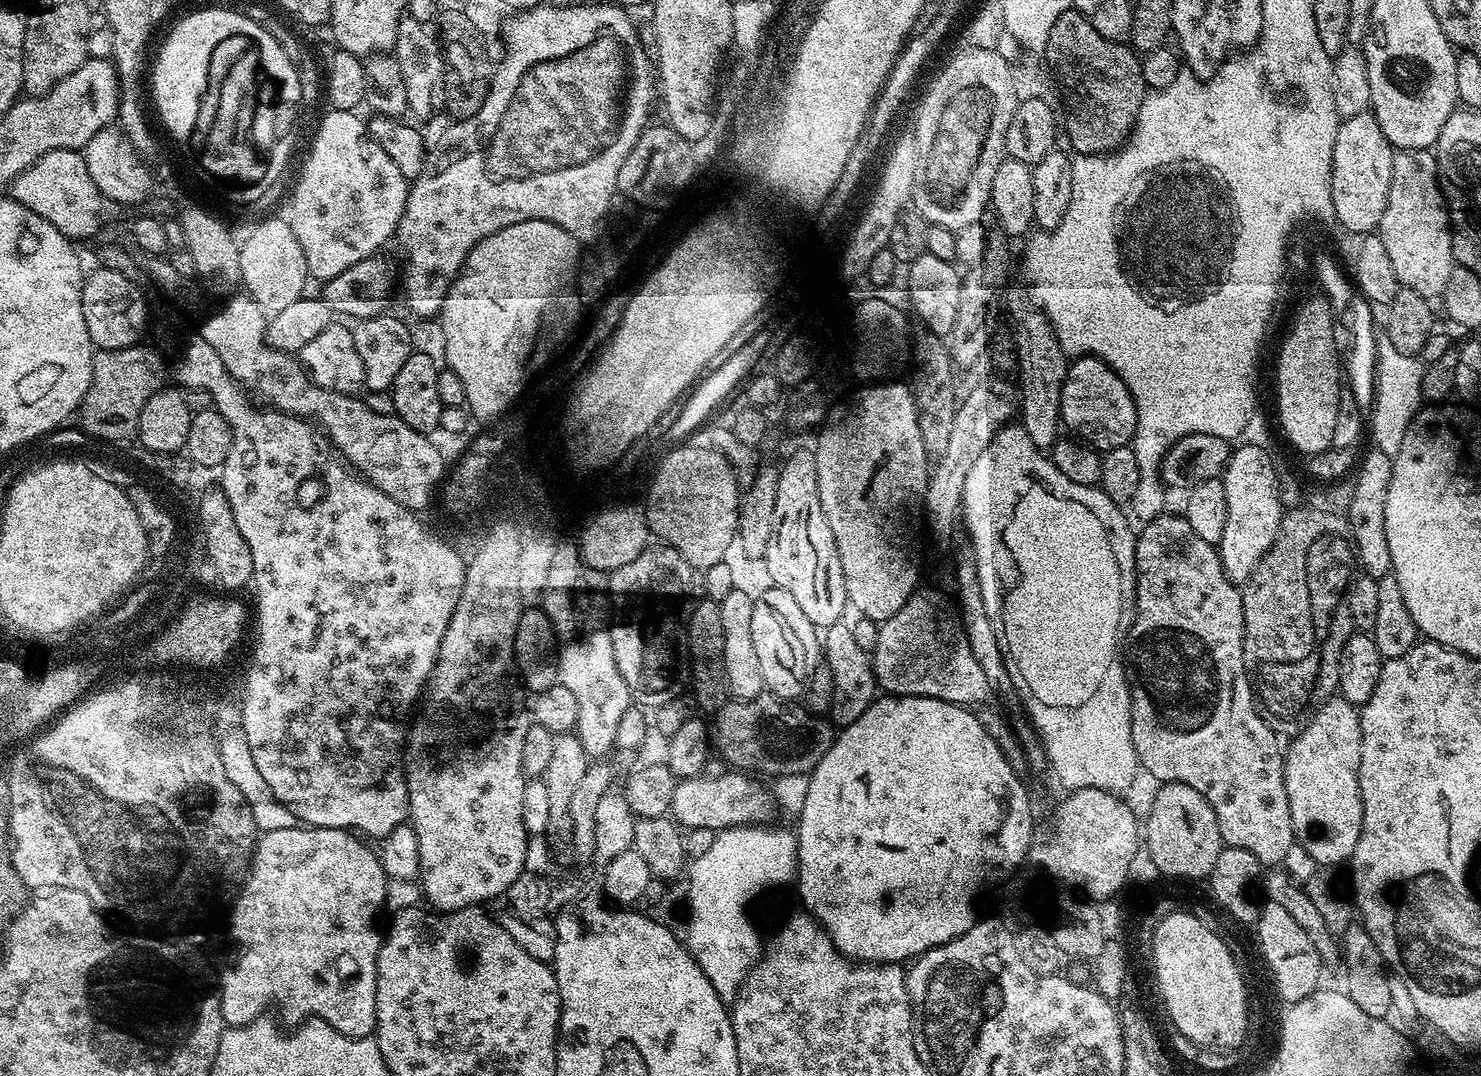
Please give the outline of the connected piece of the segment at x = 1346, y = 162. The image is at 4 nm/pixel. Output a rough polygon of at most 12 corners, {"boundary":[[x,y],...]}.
{"boundary":[[1371,110],[1340,121],[1332,155],[1336,224],[1379,229],[1392,144]]}

